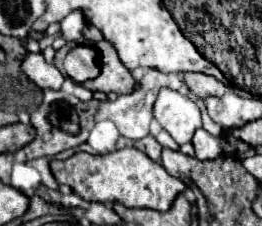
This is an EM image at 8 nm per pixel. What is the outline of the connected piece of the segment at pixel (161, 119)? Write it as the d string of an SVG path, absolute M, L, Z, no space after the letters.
M163 88L153 106L153 116L173 140L181 146L191 142L197 128L201 128L199 108L181 92Z

